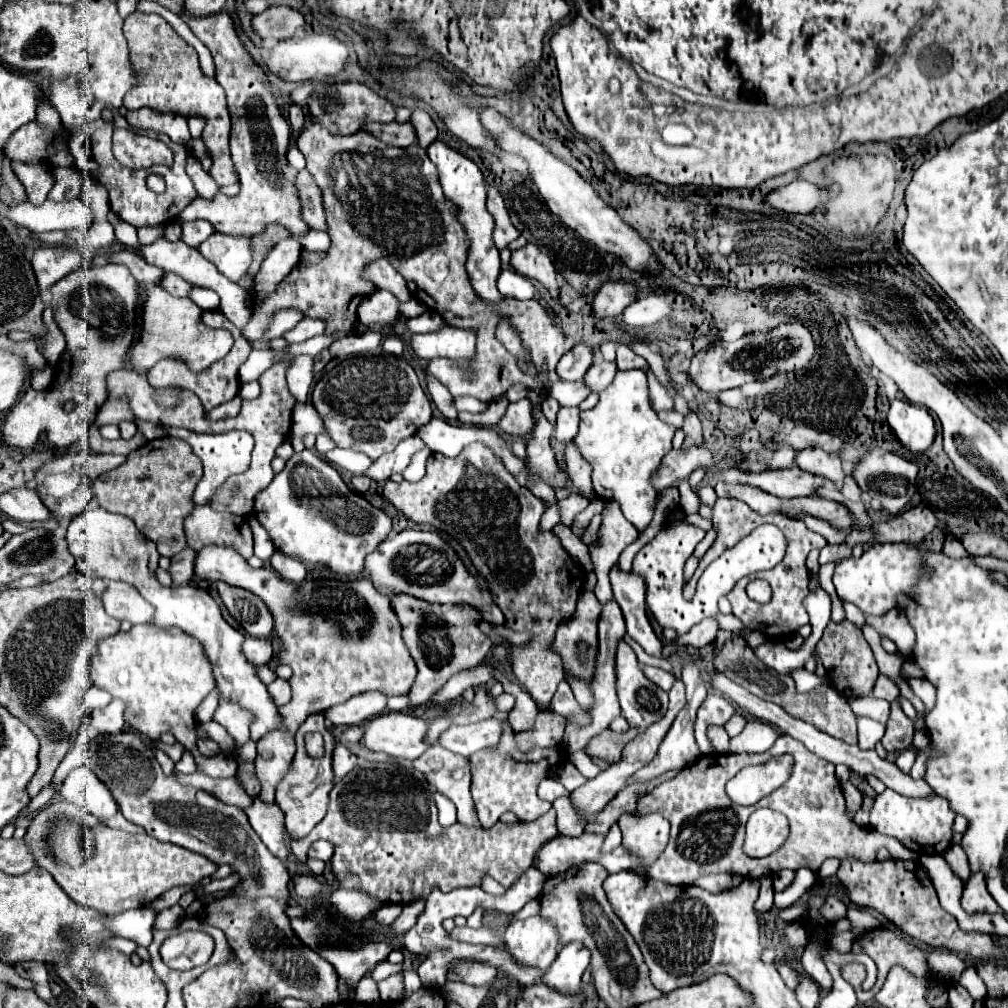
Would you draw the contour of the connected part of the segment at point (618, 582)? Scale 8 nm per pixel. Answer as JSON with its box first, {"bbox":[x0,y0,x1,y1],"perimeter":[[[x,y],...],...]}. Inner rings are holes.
{"bbox":[609,565,663,657],"perimeter":[[[613,565],[609,571],[613,597],[619,603],[625,621],[627,621],[627,635],[637,641],[645,653],[661,657],[663,643],[657,639],[649,617],[647,617],[647,603],[645,603],[645,583],[643,577],[635,575],[633,571],[621,571],[619,565]]]}

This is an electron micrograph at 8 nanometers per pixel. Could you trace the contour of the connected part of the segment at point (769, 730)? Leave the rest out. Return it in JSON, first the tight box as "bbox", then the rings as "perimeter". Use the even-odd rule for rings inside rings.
{"bbox":[729,721,779,753],"perimeter":[[[749,721],[745,729],[739,733],[739,737],[733,737],[729,741],[731,753],[763,753],[767,751],[775,739],[779,737],[777,729],[773,729],[769,723],[763,721]]]}

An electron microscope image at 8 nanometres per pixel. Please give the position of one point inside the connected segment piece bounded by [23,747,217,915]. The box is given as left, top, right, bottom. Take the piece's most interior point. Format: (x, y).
(125, 871)

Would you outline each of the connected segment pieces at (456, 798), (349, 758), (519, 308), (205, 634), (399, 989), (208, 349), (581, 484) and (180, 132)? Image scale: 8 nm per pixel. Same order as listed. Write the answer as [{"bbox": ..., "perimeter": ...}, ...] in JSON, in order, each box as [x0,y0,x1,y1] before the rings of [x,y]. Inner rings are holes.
[{"bbox":[413,745,481,827],"perimeter":[[[433,745],[419,759],[413,761],[413,767],[425,773],[427,781],[433,785],[435,791],[447,795],[455,803],[459,823],[481,827],[469,793],[471,771],[467,757]]]},{"bbox":[333,743,357,779],"perimeter":[[[341,743],[335,745],[335,751],[333,751],[333,773],[335,773],[335,777],[341,779],[343,775],[347,775],[355,767],[355,761],[357,761],[357,757],[351,749],[347,749]]]},{"bbox":[243,121,565,403],"perimeter":[[[309,121],[303,127],[297,139],[297,147],[307,159],[307,171],[313,175],[317,187],[321,189],[331,247],[327,249],[325,259],[319,263],[299,261],[293,271],[279,283],[277,291],[263,299],[263,305],[253,313],[251,321],[243,329],[247,339],[261,339],[267,323],[271,321],[271,311],[279,311],[283,307],[295,307],[297,311],[303,311],[305,317],[323,319],[327,323],[325,335],[351,335],[357,331],[369,331],[367,325],[359,323],[357,307],[367,295],[375,293],[377,287],[363,279],[363,269],[371,261],[383,257],[389,259],[389,263],[405,277],[415,299],[423,301],[431,311],[443,315],[449,325],[471,327],[481,333],[481,351],[475,351],[475,363],[471,363],[471,371],[475,371],[475,375],[471,375],[471,379],[463,375],[463,363],[457,363],[455,369],[449,369],[447,359],[429,361],[427,371],[435,375],[443,385],[447,385],[453,397],[471,395],[491,403],[495,397],[505,395],[513,383],[523,383],[525,387],[541,385],[547,389],[547,381],[541,371],[543,361],[549,365],[549,381],[559,381],[555,375],[555,365],[563,355],[565,337],[539,301],[505,299],[503,303],[511,315],[515,331],[521,335],[523,345],[529,349],[531,359],[539,369],[537,379],[523,373],[517,367],[517,359],[507,353],[507,349],[495,339],[495,325],[499,321],[497,313],[491,305],[487,307],[487,303],[483,303],[473,293],[465,271],[469,241],[463,227],[455,221],[457,207],[445,199],[437,169],[427,157],[425,149],[417,145],[407,149],[389,147],[365,131],[335,137],[315,121]],[[439,255],[447,259],[445,271],[439,271]]]},{"bbox":[65,501,283,741],"perimeter":[[[91,501],[87,509],[67,527],[65,541],[69,543],[69,551],[77,559],[77,569],[81,573],[85,573],[87,577],[107,577],[135,585],[141,597],[157,609],[157,615],[153,615],[155,627],[179,627],[183,633],[203,643],[203,651],[207,659],[211,659],[215,671],[219,697],[231,703],[239,703],[253,715],[251,741],[259,741],[263,735],[283,729],[279,709],[265,683],[257,677],[257,667],[253,663],[247,663],[247,657],[243,655],[243,633],[235,631],[223,619],[219,605],[207,590],[191,583],[171,587],[157,583],[155,567],[159,561],[159,553],[155,549],[155,543],[145,539],[131,519],[127,519],[125,515],[107,513],[95,501]]]},{"bbox":[377,972,404,1003],"perimeter":[[[399,972],[392,975],[385,979],[385,981],[378,982],[377,985],[382,1001],[385,1001],[385,1003],[395,1002],[399,999],[404,989],[402,973]]]},{"bbox":[129,285,233,371],"perimeter":[[[157,285],[147,287],[147,301],[143,307],[143,333],[141,333],[141,339],[129,349],[129,361],[131,361],[131,367],[135,371],[149,371],[159,359],[165,359],[165,357],[179,357],[179,359],[187,361],[193,371],[203,371],[211,363],[223,359],[231,347],[233,347],[233,337],[227,331],[205,327],[201,323],[201,309],[189,297],[179,299],[179,297],[169,295],[167,291],[163,291]]]},{"bbox":[565,443,595,501],"perimeter":[[[567,443],[565,447],[565,461],[567,461],[567,473],[571,479],[571,487],[579,491],[579,495],[587,497],[589,501],[595,501],[595,491],[591,485],[591,465],[581,457],[581,453],[575,449],[573,443]]]},{"bbox":[127,107,189,143],"perimeter":[[[141,107],[137,111],[127,111],[127,123],[139,131],[153,131],[153,133],[165,133],[175,143],[187,143],[189,141],[189,129],[187,129],[187,117],[179,113],[163,113],[151,107]]]}]

